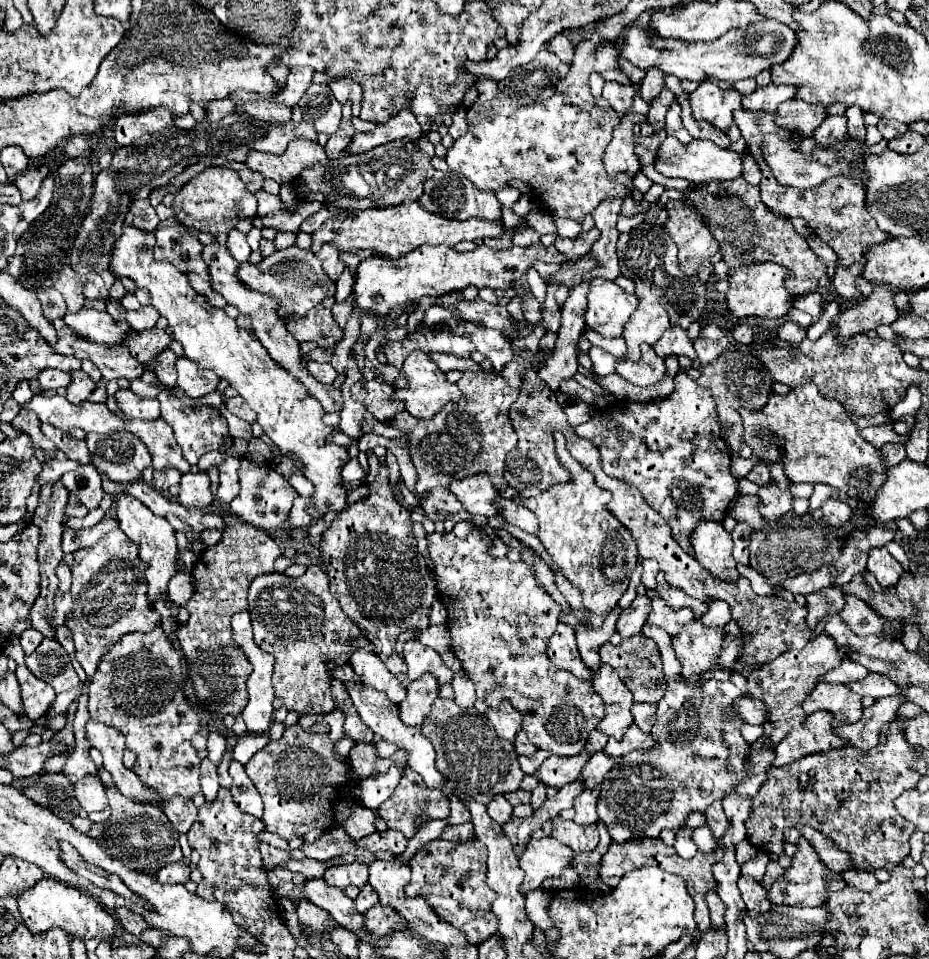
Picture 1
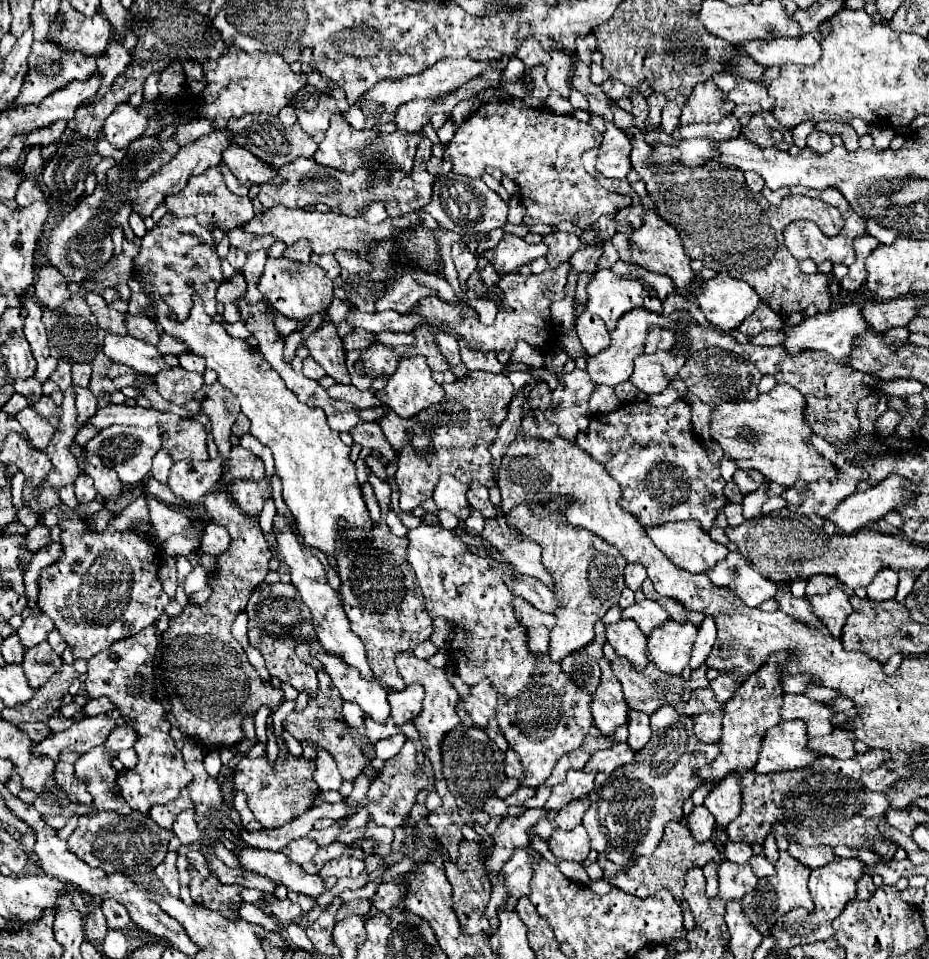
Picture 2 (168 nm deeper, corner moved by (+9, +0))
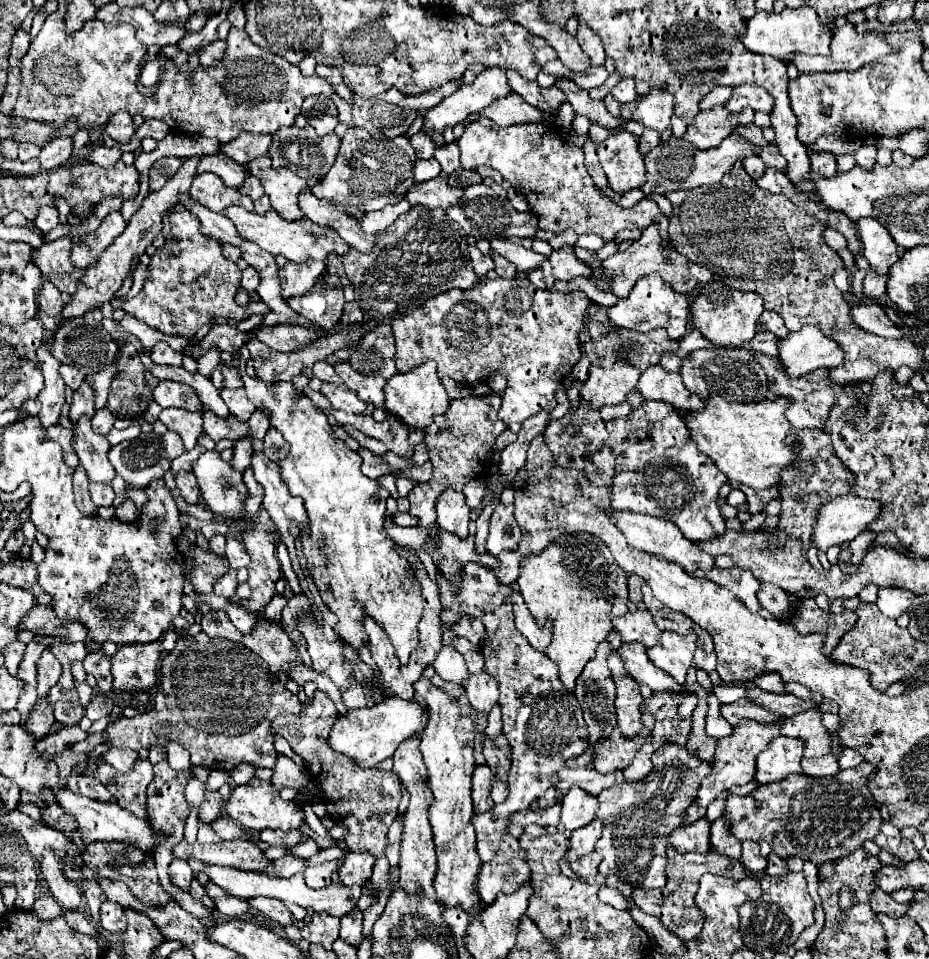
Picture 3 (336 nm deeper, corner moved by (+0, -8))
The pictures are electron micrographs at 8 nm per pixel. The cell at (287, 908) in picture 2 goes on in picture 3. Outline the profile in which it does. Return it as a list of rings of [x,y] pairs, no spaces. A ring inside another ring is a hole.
[[[258,897],[258,899],[250,899],[248,903],[250,903],[250,907],[254,907],[256,911],[260,911],[260,913],[268,915],[270,919],[278,921],[282,927],[286,927],[286,925],[292,923],[292,913],[290,913],[288,907],[286,907],[282,901],[278,901],[278,899]]]

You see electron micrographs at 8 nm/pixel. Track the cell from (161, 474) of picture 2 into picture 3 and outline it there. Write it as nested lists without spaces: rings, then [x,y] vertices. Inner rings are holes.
[[[198,447],[198,449],[194,449],[194,451],[190,451],[190,453],[186,453],[186,455],[178,457],[178,459],[174,459],[174,461],[172,461],[172,473],[192,471],[192,463],[198,459],[200,453],[204,453],[204,447]]]

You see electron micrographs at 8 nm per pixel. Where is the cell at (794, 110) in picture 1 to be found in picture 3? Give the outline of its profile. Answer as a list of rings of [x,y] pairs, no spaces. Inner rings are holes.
[[[728,135],[728,139],[724,139],[724,143],[720,147],[708,149],[708,151],[700,151],[684,139],[670,137],[668,141],[654,147],[648,155],[644,155],[644,163],[646,163],[646,171],[648,171],[648,181],[644,187],[652,187],[650,189],[652,193],[664,195],[668,191],[714,185],[722,179],[724,173],[730,171],[732,163],[742,161],[746,155],[752,155],[752,153],[756,153],[754,147],[740,135]]]

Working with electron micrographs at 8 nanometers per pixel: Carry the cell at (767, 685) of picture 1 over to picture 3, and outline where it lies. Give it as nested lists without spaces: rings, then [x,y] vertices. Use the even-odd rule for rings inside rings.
[[[746,721],[736,725],[736,731],[730,737],[724,737],[718,741],[716,745],[716,753],[714,753],[714,761],[712,761],[712,773],[702,781],[702,785],[711,785],[711,787],[702,787],[698,791],[696,801],[686,809],[684,821],[682,825],[690,825],[698,819],[702,819],[706,815],[706,807],[722,793],[724,790],[730,789],[732,785],[746,785],[752,777],[754,777],[754,769],[756,769],[756,755],[768,747],[768,743],[780,735],[780,725],[782,723],[774,723],[774,725],[760,725],[756,721]]]

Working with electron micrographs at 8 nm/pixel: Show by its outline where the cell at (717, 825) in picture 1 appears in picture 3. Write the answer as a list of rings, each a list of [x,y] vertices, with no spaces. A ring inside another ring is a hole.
[[[698,819],[694,825],[678,827],[668,837],[668,847],[678,853],[708,853],[708,835],[710,823],[706,819]]]

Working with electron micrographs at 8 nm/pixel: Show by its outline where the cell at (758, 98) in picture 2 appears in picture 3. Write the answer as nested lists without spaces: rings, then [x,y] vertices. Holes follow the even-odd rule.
[[[740,85],[732,91],[732,99],[726,103],[726,109],[730,113],[738,113],[744,107],[752,107],[754,111],[770,113],[772,111],[772,97],[762,87]]]

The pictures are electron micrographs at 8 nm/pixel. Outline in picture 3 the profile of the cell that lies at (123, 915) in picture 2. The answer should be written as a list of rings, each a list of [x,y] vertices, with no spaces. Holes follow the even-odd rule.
[[[104,901],[100,907],[100,927],[108,933],[124,933],[126,915],[122,905],[114,901]]]

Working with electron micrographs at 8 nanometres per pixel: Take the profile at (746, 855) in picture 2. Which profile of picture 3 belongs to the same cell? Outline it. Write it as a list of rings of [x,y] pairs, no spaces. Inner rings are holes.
[[[744,841],[742,843],[742,859],[740,861],[742,861],[742,865],[746,867],[746,871],[750,875],[762,875],[766,865],[768,865],[766,857],[760,855],[758,843],[752,843],[752,841]]]

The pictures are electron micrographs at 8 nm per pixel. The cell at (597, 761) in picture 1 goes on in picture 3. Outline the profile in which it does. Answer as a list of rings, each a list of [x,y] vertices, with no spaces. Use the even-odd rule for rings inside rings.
[[[572,787],[572,791],[562,799],[562,825],[566,831],[576,831],[586,827],[590,821],[596,819],[598,799],[588,795],[586,791]]]

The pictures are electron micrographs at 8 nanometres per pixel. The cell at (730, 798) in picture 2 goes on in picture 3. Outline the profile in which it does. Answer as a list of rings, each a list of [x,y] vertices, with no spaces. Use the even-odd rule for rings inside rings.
[[[716,819],[710,827],[710,847],[712,851],[724,855],[724,857],[732,857],[732,859],[740,859],[740,841],[732,839],[728,835],[728,831],[724,831],[724,823],[720,823],[720,819]]]

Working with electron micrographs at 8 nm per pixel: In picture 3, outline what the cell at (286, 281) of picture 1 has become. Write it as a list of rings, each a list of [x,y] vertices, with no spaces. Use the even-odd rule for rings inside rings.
[[[328,275],[328,287],[324,287],[324,291],[316,291],[312,287],[312,291],[304,293],[302,297],[290,299],[288,307],[300,315],[312,319],[314,323],[318,323],[326,331],[330,331],[340,321],[344,303],[346,301],[344,301],[340,277]]]

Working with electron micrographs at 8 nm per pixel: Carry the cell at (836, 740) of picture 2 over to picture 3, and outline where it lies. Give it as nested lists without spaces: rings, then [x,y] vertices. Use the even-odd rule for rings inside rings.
[[[824,755],[820,759],[802,759],[802,775],[808,777],[832,777],[838,773],[838,759]]]

